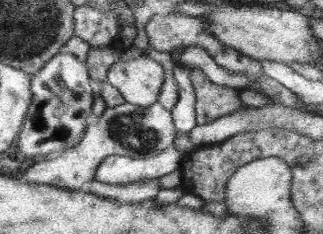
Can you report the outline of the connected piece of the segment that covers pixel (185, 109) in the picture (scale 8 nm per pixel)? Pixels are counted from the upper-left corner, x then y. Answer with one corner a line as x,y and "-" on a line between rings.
177,66
173,70
173,77
177,82
179,99
172,109
172,118
176,127
176,136
187,135
196,125
196,95
190,78
191,68

